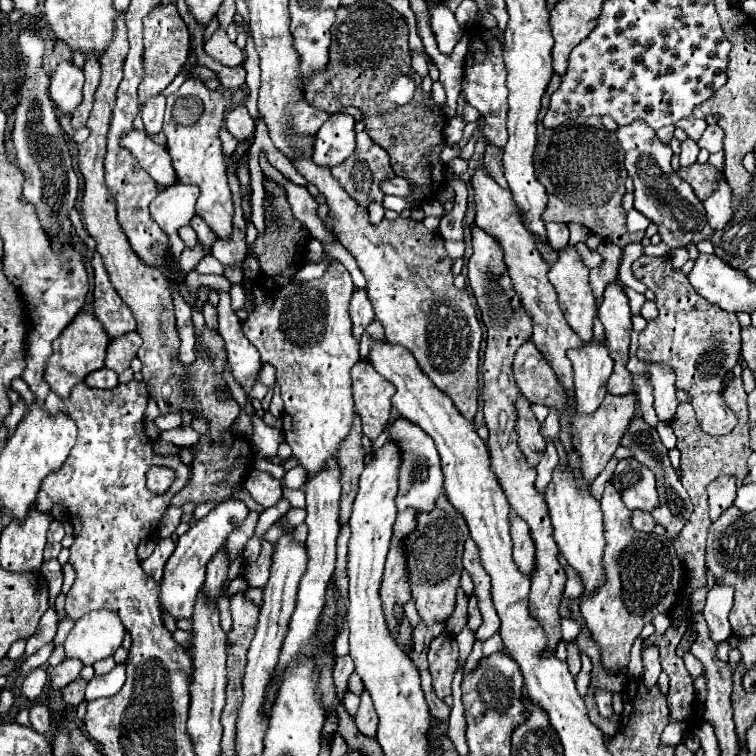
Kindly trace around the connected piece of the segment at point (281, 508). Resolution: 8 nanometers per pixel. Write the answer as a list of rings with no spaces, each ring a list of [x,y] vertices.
[[[282,498],[276,506],[266,508],[266,510],[260,514],[260,520],[258,520],[258,526],[256,526],[256,536],[262,538],[262,534],[264,534],[272,524],[276,524],[290,508],[292,508],[292,504],[290,504],[286,498]]]

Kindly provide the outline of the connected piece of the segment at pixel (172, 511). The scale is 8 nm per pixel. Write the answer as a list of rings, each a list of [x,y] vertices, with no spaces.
[[[170,506],[170,508],[166,510],[166,514],[162,516],[162,520],[160,520],[158,536],[160,536],[160,538],[168,538],[168,536],[172,536],[172,534],[176,532],[178,524],[180,524],[180,518],[182,518],[182,508],[174,508],[174,506]]]

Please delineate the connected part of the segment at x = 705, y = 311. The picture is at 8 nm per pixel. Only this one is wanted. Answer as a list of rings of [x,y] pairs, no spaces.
[[[640,256],[632,264],[634,276],[644,282],[656,294],[658,318],[650,320],[646,330],[640,332],[638,358],[648,362],[670,364],[676,372],[676,386],[690,396],[690,404],[696,412],[696,420],[710,436],[730,434],[738,418],[725,405],[722,398],[724,376],[732,372],[742,348],[740,322],[736,312],[724,312],[722,308],[704,300],[688,282],[688,276],[674,268],[670,256]]]

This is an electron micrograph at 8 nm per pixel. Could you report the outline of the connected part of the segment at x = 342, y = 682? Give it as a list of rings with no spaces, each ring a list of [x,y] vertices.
[[[350,656],[346,658],[338,658],[336,666],[334,666],[334,688],[336,688],[336,696],[338,696],[338,704],[342,704],[344,694],[348,692],[348,678],[354,672],[354,662],[350,660]]]

